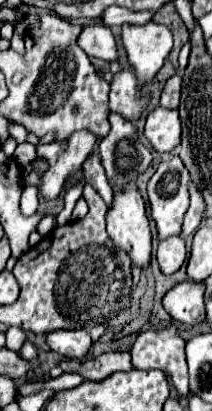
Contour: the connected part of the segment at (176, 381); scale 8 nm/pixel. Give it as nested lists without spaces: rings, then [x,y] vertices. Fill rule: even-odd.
[[[169,326],[165,330],[149,330],[141,332],[131,348],[131,358],[133,366],[139,370],[153,370],[159,368],[163,372],[169,372],[173,386],[177,388],[179,394],[189,394],[188,366],[185,362],[185,340],[177,334],[175,326]]]

